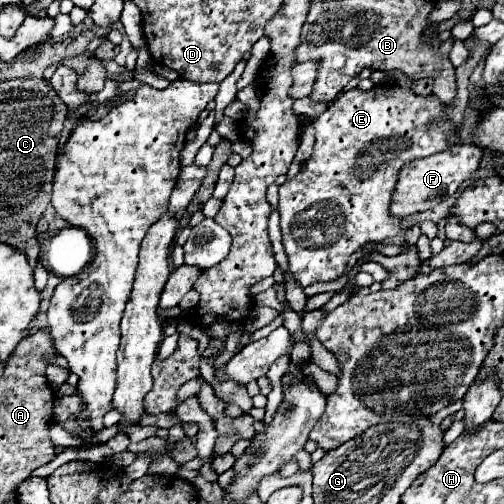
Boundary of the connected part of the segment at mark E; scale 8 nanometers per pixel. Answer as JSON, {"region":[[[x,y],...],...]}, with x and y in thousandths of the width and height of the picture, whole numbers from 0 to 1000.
{"region":[[[754,167],[730,183],[702,175],[675,187],[671,198],[659,202],[631,238],[623,238],[623,254],[627,286],[619,310],[599,325],[603,337],[556,369],[556,448],[563,496],[575,516],[575,540],[599,571],[623,560],[671,556],[706,492],[726,480],[774,476],[794,460],[794,433],[778,433],[770,421],[790,337],[825,313],[857,310],[889,294],[889,262],[901,262],[901,250],[885,234],[865,190],[829,190],[786,167]]]}

